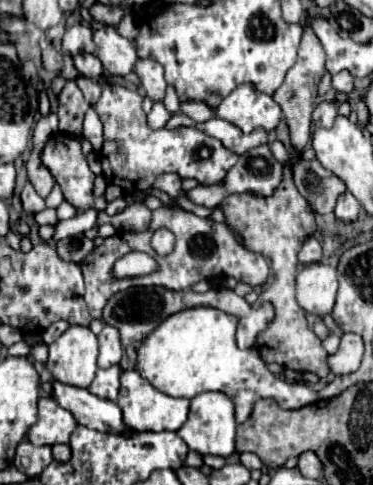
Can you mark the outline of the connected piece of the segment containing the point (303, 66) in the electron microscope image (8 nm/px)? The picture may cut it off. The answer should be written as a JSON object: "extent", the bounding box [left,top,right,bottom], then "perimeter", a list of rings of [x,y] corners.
{"extent":[273,28,325,152],"perimeter":[[[305,28],[297,62],[287,72],[283,84],[273,94],[273,100],[283,110],[283,118],[287,122],[289,134],[291,134],[291,144],[293,144],[293,148],[297,152],[301,152],[307,146],[307,142],[311,140],[311,116],[313,116],[313,110],[315,110],[315,104],[317,104],[317,84],[319,84],[323,74],[325,74],[325,52],[323,52],[323,46],[319,44],[319,40],[313,34],[313,30]]]}

